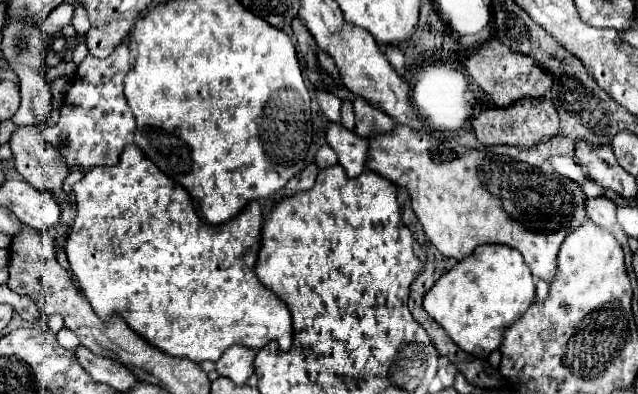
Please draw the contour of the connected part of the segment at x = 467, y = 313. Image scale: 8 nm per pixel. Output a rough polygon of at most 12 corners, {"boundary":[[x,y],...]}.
{"boundary":[[482,244],[422,306],[462,350],[488,358],[534,302],[510,246]]}

